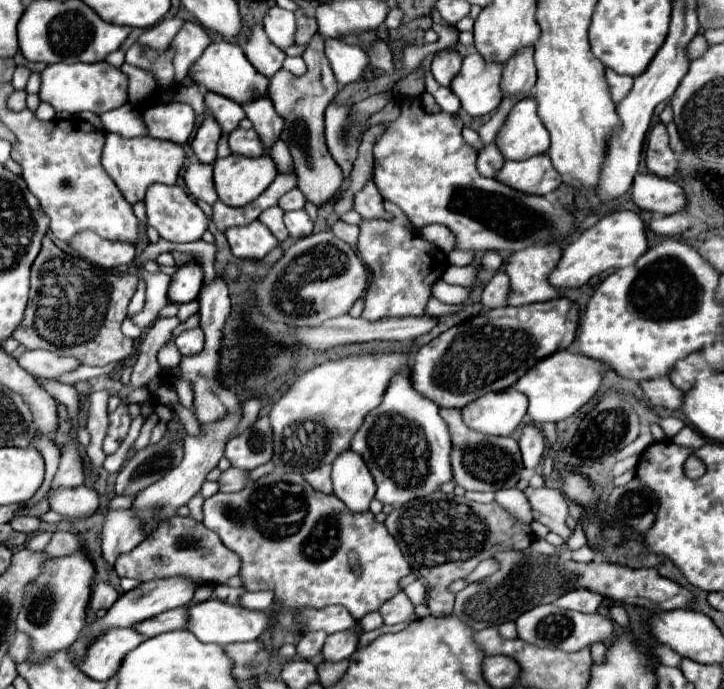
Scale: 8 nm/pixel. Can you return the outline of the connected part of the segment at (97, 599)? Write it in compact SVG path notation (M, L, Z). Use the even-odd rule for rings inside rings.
M100 583L100 585L94 585L94 589L92 589L90 607L94 611L98 611L98 609L110 609L118 599L120 599L120 593L112 585Z

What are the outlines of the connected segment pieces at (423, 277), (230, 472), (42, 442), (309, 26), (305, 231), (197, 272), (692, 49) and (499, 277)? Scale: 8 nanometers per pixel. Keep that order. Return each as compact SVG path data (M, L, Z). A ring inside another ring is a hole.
M384 203L390 219L364 219L360 225L360 237L356 245L358 257L374 273L372 281L364 293L366 305L362 319L378 321L384 317L418 317L424 315L426 303L430 299L430 287L444 273L448 261L446 255L434 249L428 241L420 239L418 233L408 231L406 215L392 203Z
M230 467L230 469L222 471L222 475L220 475L220 479L218 479L218 485L220 485L220 487L218 487L218 491L222 491L222 493L240 491L240 489L244 489L244 487L246 487L246 477L248 477L248 473L246 473L246 471Z
M40 437L40 439L32 441L32 447L36 447L42 453L44 461L46 461L46 473L56 473L58 463L60 463L60 451L54 445L54 441L50 441L46 437Z
M298 17L296 19L296 45L306 45L310 41L310 37L314 35L314 31L318 29L316 19L314 17Z
M304 209L286 211L284 213L284 225L286 225L290 237L294 237L294 239L308 237L314 231L314 223L310 221L310 217L308 217L308 213Z
M196 261L180 265L172 275L168 297L174 303L188 303L198 297L202 289L202 267Z
M696 35L696 37L688 43L688 47L686 47L686 55L688 55L688 59L696 59L696 57L700 57L706 49L708 49L708 43L706 43L704 35Z
M496 273L482 291L482 305L486 309L506 307L506 297L510 293L510 279L506 273Z

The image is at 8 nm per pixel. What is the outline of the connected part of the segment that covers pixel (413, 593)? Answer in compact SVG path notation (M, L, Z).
M422 581L410 583L408 587L404 587L404 591L412 599L412 603L416 603L416 605L420 605L420 603L426 601L426 585Z

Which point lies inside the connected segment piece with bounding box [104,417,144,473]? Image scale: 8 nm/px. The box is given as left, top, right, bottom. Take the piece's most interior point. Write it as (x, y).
(113, 463)

